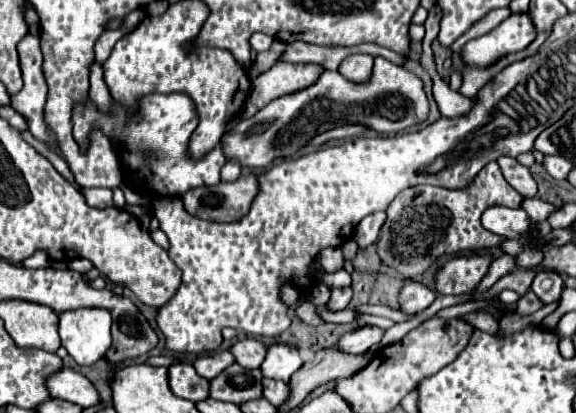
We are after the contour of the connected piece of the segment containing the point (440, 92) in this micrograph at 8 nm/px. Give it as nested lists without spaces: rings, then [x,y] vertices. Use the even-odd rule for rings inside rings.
[[[423,57],[423,67],[431,73],[431,79],[433,79],[433,97],[437,101],[437,107],[441,111],[443,117],[459,117],[459,115],[465,115],[471,107],[473,107],[473,99],[467,99],[463,97],[461,93],[453,91],[435,71],[433,71],[433,63]]]

